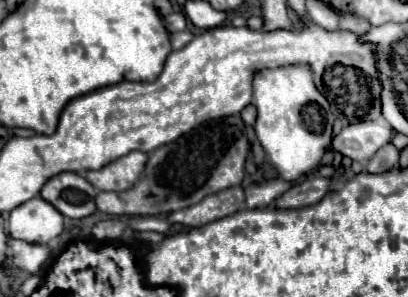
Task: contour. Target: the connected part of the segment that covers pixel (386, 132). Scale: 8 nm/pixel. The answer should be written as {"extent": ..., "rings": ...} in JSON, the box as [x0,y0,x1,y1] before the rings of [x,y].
{"extent":[332,119,392,161],"rings":[[[384,119],[372,123],[354,123],[344,127],[342,133],[334,137],[332,149],[354,161],[368,161],[380,147],[384,147],[384,143],[392,139],[392,133],[392,127]]]}

